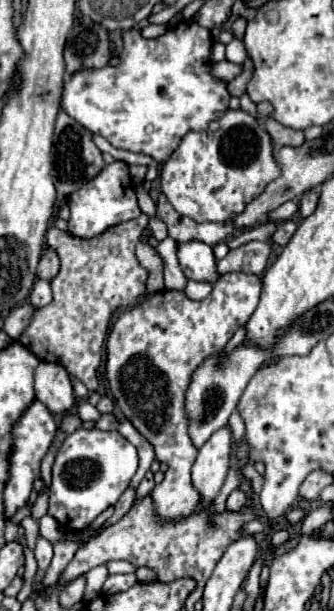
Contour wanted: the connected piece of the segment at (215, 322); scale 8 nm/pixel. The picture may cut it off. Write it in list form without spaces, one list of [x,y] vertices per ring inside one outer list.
[[[246,273],[222,275],[204,301],[190,301],[184,291],[164,289],[152,293],[152,299],[138,307],[124,311],[108,335],[106,377],[110,391],[126,419],[154,445],[156,459],[168,463],[164,481],[152,491],[156,513],[162,519],[190,515],[202,501],[190,479],[198,449],[188,437],[184,419],[184,391],[190,373],[204,357],[226,347],[234,331],[252,317],[260,293],[260,277]]]

